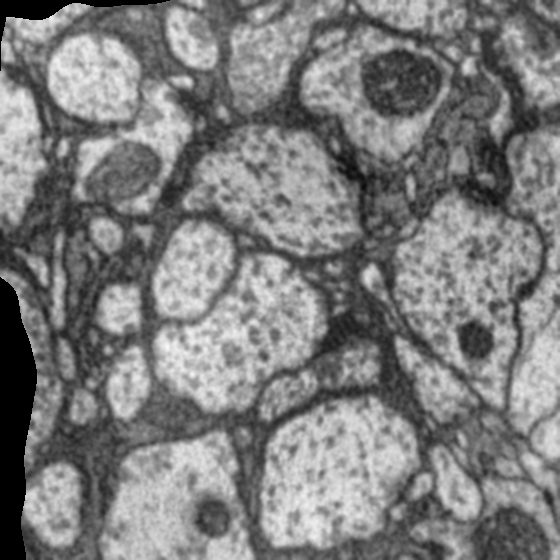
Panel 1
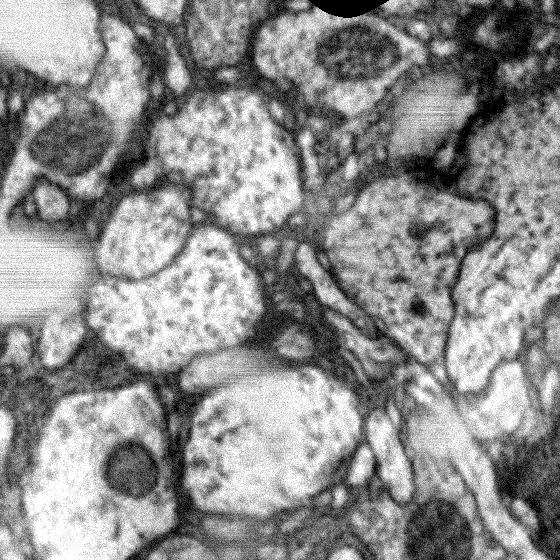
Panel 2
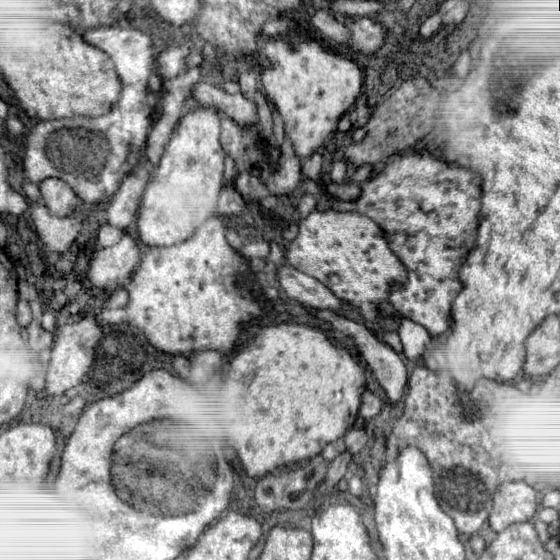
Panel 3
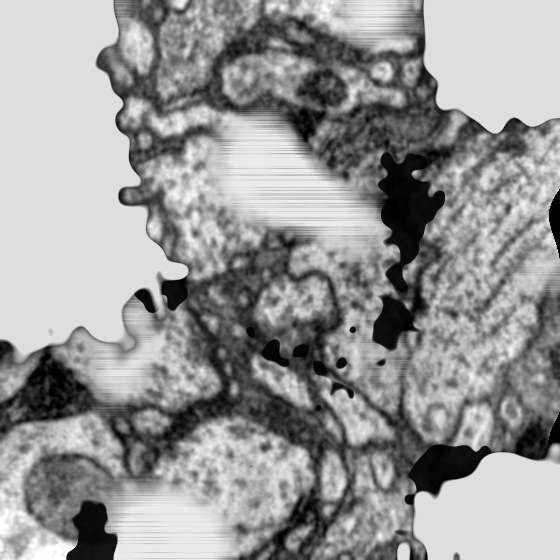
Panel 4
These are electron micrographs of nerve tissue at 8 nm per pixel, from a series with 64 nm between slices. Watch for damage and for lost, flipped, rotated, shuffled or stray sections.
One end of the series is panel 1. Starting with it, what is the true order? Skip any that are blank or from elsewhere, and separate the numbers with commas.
1, 2, 4, 3

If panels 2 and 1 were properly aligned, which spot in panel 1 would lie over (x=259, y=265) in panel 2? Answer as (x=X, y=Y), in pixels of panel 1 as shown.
(x=324, y=288)

